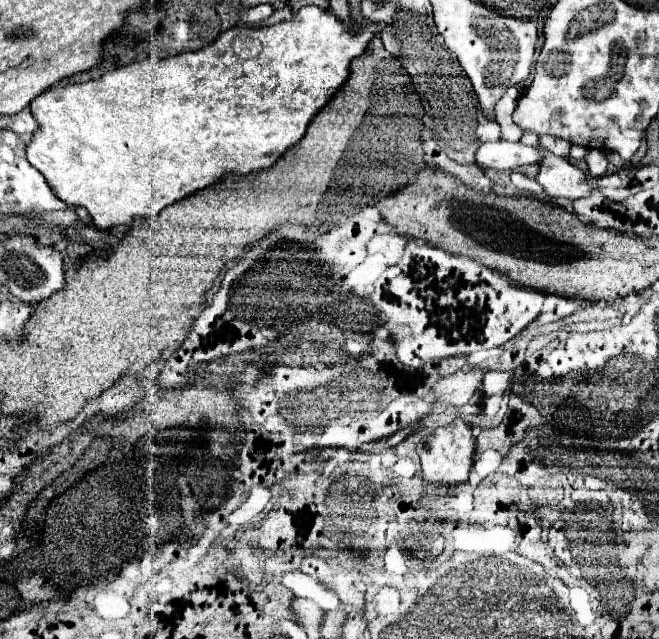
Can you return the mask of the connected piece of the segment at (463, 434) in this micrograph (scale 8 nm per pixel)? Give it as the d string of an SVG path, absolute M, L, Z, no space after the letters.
M456 419L448 427L438 427L430 437L422 439L416 449L422 463L422 479L426 487L428 485L452 487L452 485L460 485L468 481L472 459L474 459L474 435L462 419Z

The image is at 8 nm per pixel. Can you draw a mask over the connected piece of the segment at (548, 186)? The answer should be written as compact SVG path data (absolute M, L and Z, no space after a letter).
M542 147L540 151L544 151L544 159L540 161L540 173L536 181L542 185L548 197L580 199L592 193L592 187L586 183L586 173L580 167L562 157L556 157Z

